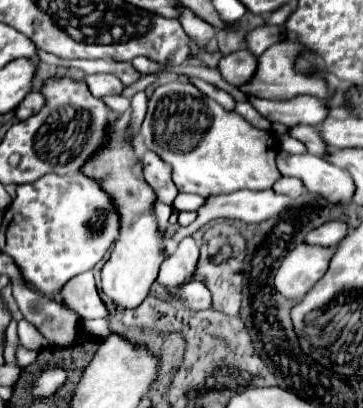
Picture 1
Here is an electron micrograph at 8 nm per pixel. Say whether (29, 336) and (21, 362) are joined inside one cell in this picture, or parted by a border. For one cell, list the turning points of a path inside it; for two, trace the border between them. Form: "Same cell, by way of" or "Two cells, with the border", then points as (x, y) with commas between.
Two cells, with the border (20, 344), (22, 344), (22, 346), (25, 346), (26, 348), (29, 348), (30, 350), (39, 351)

